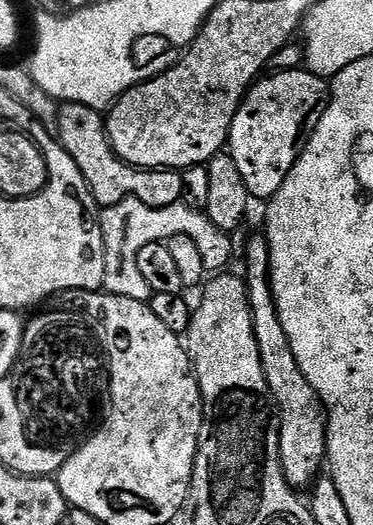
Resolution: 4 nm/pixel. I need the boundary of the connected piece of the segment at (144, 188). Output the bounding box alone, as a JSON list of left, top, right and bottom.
[57,101,183,209]

